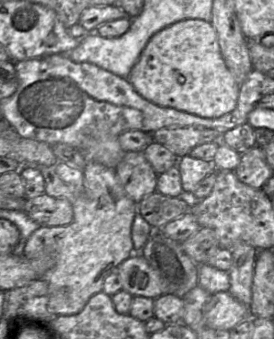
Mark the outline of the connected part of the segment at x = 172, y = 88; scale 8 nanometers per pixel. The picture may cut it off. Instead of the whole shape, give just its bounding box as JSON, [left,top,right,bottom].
[128,19,240,118]

